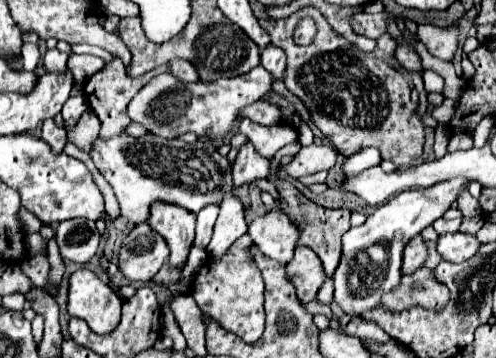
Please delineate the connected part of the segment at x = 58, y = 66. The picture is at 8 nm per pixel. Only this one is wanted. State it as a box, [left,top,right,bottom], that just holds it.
[44,48,68,70]

